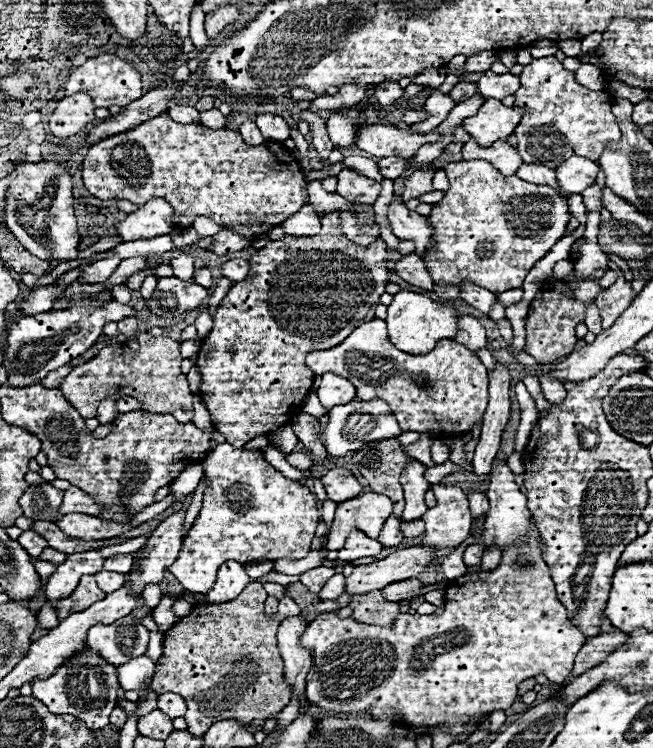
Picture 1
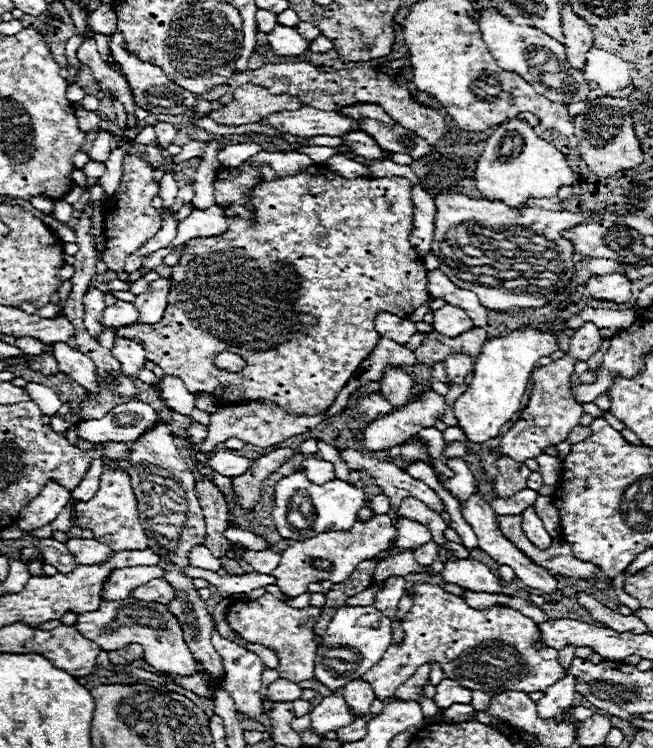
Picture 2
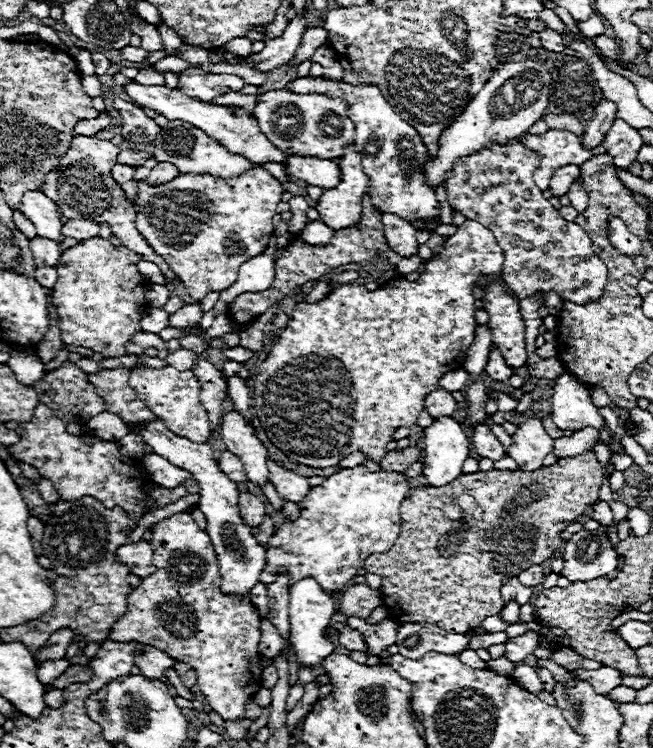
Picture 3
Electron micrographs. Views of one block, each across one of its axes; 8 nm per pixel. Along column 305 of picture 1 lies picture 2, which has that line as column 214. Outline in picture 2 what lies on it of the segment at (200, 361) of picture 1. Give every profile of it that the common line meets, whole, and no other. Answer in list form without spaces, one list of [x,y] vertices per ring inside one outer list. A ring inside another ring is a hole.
[[[312,164],[304,172],[288,178],[276,178],[272,182],[260,182],[252,190],[252,208],[254,212],[250,214],[244,206],[234,206],[226,208],[224,214],[228,218],[228,230],[220,236],[210,236],[210,238],[192,238],[186,242],[180,262],[172,268],[172,288],[168,296],[168,308],[166,314],[160,322],[156,324],[130,324],[130,326],[120,326],[112,328],[116,336],[136,340],[144,350],[148,352],[148,360],[158,364],[166,376],[180,376],[188,392],[196,394],[208,394],[216,398],[216,406],[226,406],[232,402],[242,404],[242,402],[252,402],[260,400],[264,404],[276,404],[282,410],[286,410],[290,416],[316,416],[328,410],[346,382],[354,376],[356,368],[366,360],[366,356],[376,348],[380,336],[374,328],[374,318],[378,312],[392,312],[400,318],[408,318],[416,308],[424,306],[430,298],[426,290],[426,268],[422,264],[422,258],[410,244],[410,232],[412,232],[412,222],[414,222],[414,204],[410,200],[410,180],[392,176],[392,178],[342,178],[336,176],[334,172],[328,170],[326,164]],[[220,352],[236,352],[240,358],[244,358],[246,366],[240,372],[226,372],[220,370],[214,364],[214,358]]]

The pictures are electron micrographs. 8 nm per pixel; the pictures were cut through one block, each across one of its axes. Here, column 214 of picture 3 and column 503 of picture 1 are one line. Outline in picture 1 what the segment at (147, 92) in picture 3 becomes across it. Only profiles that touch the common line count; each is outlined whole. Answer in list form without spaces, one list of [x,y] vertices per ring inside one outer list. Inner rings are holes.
[[[486,100],[476,116],[464,120],[462,128],[478,140],[478,144],[490,146],[494,140],[508,140],[520,120],[522,110],[508,108],[500,100]]]

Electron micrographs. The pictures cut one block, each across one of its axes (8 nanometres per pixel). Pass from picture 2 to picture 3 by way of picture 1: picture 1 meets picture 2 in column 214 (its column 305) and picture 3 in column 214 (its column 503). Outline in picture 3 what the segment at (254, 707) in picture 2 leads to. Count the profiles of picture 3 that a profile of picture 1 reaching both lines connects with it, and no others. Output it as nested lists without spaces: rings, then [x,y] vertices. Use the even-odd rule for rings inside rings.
[[[178,512],[152,528],[152,550],[154,550],[154,564],[156,570],[152,576],[144,578],[138,588],[132,588],[128,596],[128,612],[120,618],[112,630],[110,638],[128,642],[138,640],[142,644],[154,646],[174,660],[186,662],[192,666],[198,678],[198,688],[206,696],[206,702],[214,712],[218,712],[224,720],[242,720],[244,708],[250,698],[262,686],[262,654],[258,650],[260,644],[260,622],[262,616],[258,614],[256,606],[246,596],[230,596],[222,594],[220,590],[220,572],[218,572],[218,558],[214,554],[212,542],[206,532],[198,528],[192,514]]]

